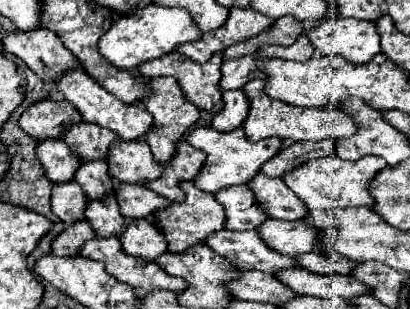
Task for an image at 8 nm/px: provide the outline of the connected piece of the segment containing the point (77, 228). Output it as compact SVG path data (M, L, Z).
M73 221L51 241L51 249L59 257L77 255L77 249L93 237L95 237L95 233L87 221Z

